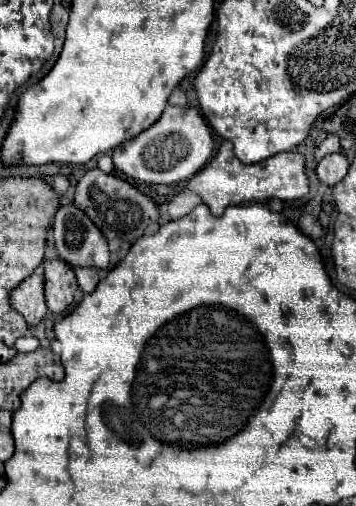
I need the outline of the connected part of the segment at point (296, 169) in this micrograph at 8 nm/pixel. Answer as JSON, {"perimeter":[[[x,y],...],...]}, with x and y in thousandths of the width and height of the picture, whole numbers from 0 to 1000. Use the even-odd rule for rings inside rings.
{"perimeter":[[[626,279],[610,306],[576,322],[576,330],[542,346],[525,362],[525,374],[565,389],[565,397],[587,409],[587,417],[604,429],[621,429],[638,405],[671,405],[671,401],[705,401],[705,397],[750,397],[767,389],[823,397],[846,393],[868,381],[868,358],[857,346],[857,310],[840,302],[784,302],[767,306],[733,322],[688,326],[677,322],[660,302],[654,287],[643,279]]]}

